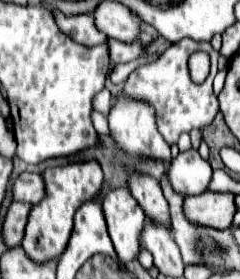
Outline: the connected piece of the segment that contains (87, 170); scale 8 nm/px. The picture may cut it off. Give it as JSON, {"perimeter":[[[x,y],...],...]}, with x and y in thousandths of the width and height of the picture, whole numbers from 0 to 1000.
{"perimeter":[[[392,577],[342,584],[342,591],[192,606],[183,649],[192,649],[192,713],[133,742],[117,806],[108,806],[108,842],[92,864],[92,892],[108,900],[108,921],[125,921],[150,943],[225,935],[267,907],[283,857],[300,842],[317,756],[350,728],[392,720],[425,685],[425,606]]]}

